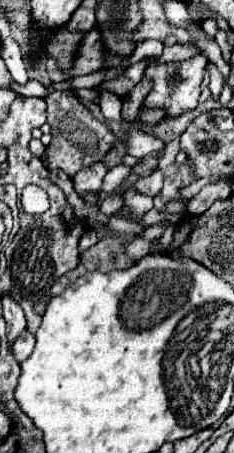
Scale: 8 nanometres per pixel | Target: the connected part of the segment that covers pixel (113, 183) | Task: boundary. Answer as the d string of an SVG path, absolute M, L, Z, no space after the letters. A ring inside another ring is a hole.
M124 164L117 165L113 167L103 178L102 190L108 193L115 192L122 184L124 180L126 180L130 174L123 178L123 166Z

